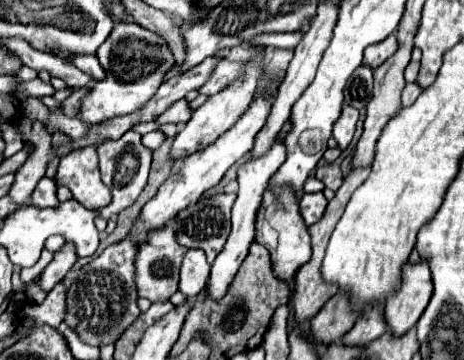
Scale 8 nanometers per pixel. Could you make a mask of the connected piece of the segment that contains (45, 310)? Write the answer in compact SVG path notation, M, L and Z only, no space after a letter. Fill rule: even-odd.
M59 282L49 294L47 298L43 300L43 304L33 304L33 302L27 302L21 310L19 310L19 318L21 322L25 318L33 318L35 320L35 326L43 326L43 324L49 324L53 328L57 328L61 322L63 322L63 316L65 316L65 292L67 292L67 286L63 282Z

